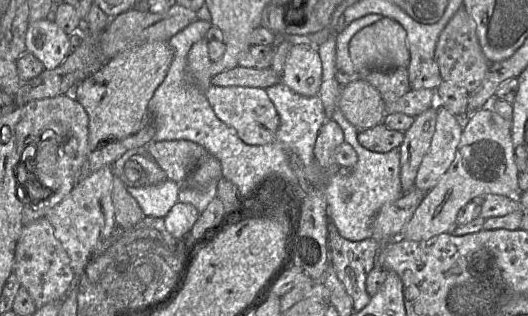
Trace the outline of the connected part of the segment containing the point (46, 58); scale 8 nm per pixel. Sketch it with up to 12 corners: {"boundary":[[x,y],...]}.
{"boundary":[[47,19],[29,22],[25,45],[47,70],[71,52]]}

